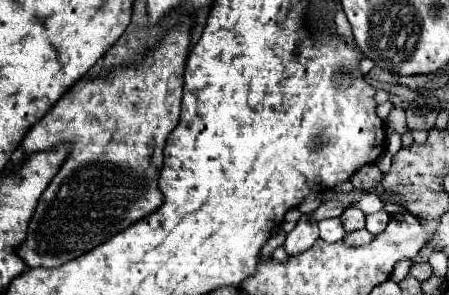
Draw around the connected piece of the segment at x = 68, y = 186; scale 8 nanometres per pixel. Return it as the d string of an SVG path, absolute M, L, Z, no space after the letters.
M184 17L180 25L170 29L140 63L134 63L132 67L118 67L102 77L76 81L72 89L64 93L56 105L26 133L22 141L24 155L46 151L46 145L72 143L72 153L40 197L38 209L30 221L28 239L18 247L18 255L28 267L60 267L66 261L72 261L96 245L108 241L106 235L112 237L122 229L128 229L132 223L148 217L162 205L164 195L158 189L162 151L166 137L178 125L180 117L184 67L192 41L192 23L194 21L190 17Z

